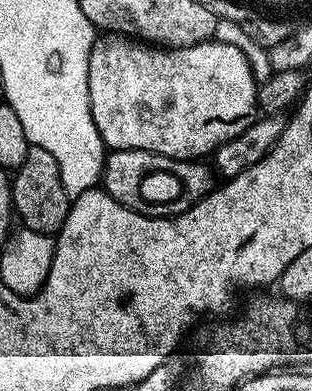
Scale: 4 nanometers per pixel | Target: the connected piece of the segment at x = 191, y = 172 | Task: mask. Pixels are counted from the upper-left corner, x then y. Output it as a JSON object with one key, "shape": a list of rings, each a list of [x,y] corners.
{"shape":[[[117,148],[108,151],[103,158],[103,179],[101,187],[103,191],[110,194],[117,202],[121,202],[126,208],[134,209],[139,200],[139,194],[144,191],[142,179],[146,175],[154,172],[168,172],[175,175],[180,180],[181,194],[187,201],[175,200],[171,204],[171,208],[167,204],[159,204],[155,208],[154,215],[159,218],[167,218],[172,213],[178,214],[184,212],[189,207],[188,202],[194,202],[203,196],[209,195],[217,186],[217,176],[210,167],[208,169],[203,162],[195,158],[172,158],[169,156],[156,156],[149,148],[134,148],[133,150],[123,150]]]}

